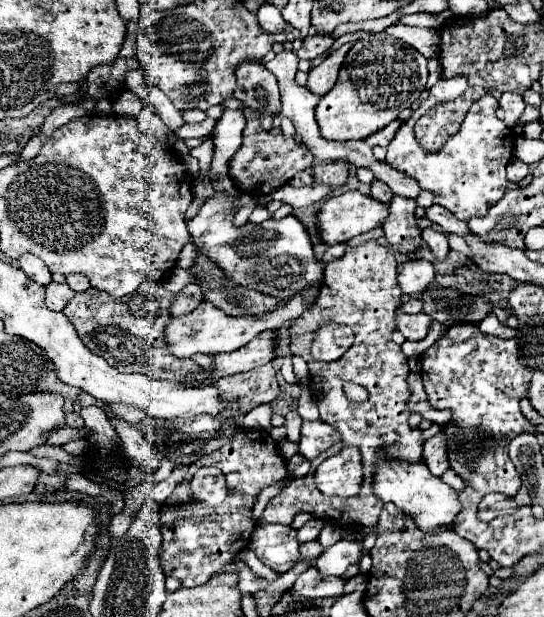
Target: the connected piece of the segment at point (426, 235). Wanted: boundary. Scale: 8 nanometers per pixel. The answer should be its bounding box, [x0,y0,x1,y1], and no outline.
[421,227,449,259]

